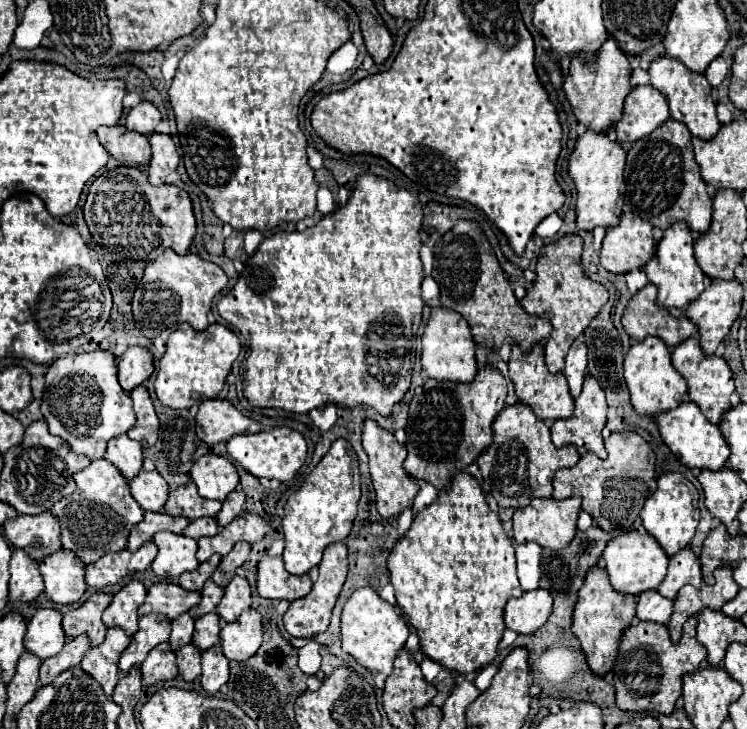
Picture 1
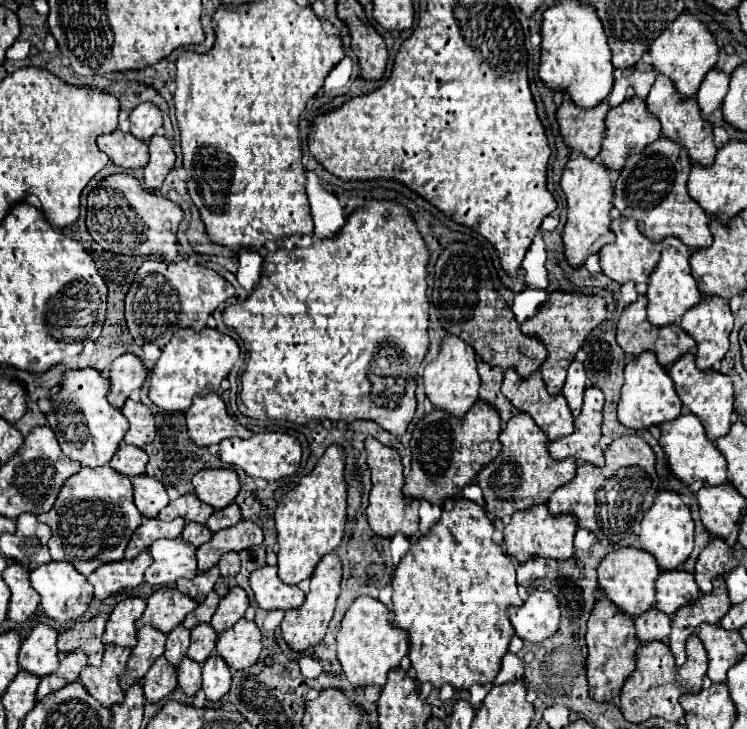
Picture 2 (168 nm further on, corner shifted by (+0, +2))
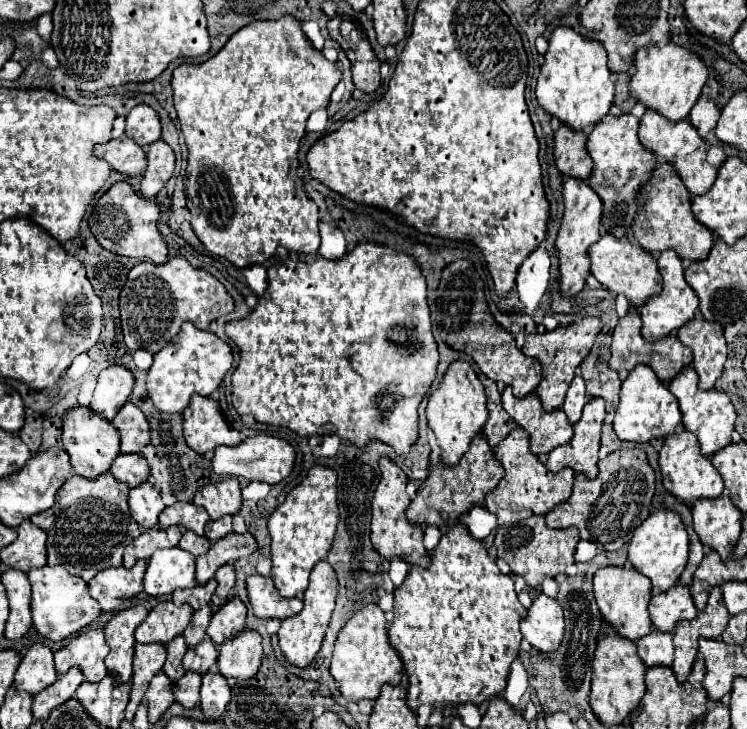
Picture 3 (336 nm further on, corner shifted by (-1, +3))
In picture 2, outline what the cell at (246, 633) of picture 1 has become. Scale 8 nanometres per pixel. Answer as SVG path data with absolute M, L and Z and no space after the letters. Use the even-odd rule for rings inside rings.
M240 618L230 630L222 632L216 642L216 652L234 670L244 670L256 664L262 650L262 634L252 620Z

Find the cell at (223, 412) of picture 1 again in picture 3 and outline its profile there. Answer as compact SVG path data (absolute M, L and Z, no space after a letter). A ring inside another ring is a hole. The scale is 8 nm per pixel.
M193 395L187 409L183 411L183 437L187 445L201 455L213 451L219 445L241 443L239 431L225 423L219 403L203 395Z

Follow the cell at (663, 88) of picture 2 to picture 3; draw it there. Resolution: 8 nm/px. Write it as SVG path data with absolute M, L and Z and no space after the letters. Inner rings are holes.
M647 111L643 115L641 123L639 123L639 141L655 157L665 159L667 163L673 165L673 169L677 171L677 175L685 183L685 187L691 193L691 197L703 195L703 193L707 193L713 187L713 181L717 177L717 169L713 169L707 163L707 159L705 159L709 145L699 137L697 129L687 119L685 121L679 121L677 125L669 125L669 121L665 121L665 119L657 117L655 113L649 113Z

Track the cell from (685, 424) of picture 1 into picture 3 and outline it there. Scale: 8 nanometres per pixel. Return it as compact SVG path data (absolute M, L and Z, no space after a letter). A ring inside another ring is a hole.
M681 429L663 441L663 449L659 451L659 467L663 475L663 487L677 497L681 503L691 505L697 499L715 499L723 493L723 481L717 469L711 465L711 459L705 459L697 449L697 441L693 433Z

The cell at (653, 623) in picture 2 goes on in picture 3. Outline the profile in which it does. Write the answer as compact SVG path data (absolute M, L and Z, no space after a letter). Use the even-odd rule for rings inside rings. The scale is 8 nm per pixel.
M653 629L649 637L637 641L637 649L645 667L671 667L673 663L673 635L669 633L655 633Z

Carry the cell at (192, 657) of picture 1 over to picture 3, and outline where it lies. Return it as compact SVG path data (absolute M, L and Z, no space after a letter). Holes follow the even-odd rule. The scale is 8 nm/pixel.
M185 673L175 685L173 685L173 693L175 693L175 703L193 709L199 703L199 689L201 689L201 675L197 673Z

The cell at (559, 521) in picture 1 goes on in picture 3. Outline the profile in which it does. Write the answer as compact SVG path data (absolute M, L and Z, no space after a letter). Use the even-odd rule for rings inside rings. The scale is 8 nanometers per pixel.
M533 515L513 527L505 527L501 533L501 527L497 529L495 535L495 547L497 547L497 557L507 561L511 567L513 575L519 575L525 579L527 587L535 589L541 585L545 577L557 577L565 575L565 567L573 565L575 557L575 545L579 541L577 529L549 529L545 525L545 519L541 515Z

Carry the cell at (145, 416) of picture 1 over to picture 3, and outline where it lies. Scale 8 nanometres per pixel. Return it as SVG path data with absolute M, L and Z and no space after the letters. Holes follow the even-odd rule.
M125 403L111 423L121 437L121 453L139 453L149 443L149 423L133 403Z

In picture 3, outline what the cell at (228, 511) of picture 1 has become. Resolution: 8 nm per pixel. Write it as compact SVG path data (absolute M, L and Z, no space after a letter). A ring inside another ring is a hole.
M221 517L217 521L209 521L205 527L205 537L211 541L217 541L231 533L231 517Z

